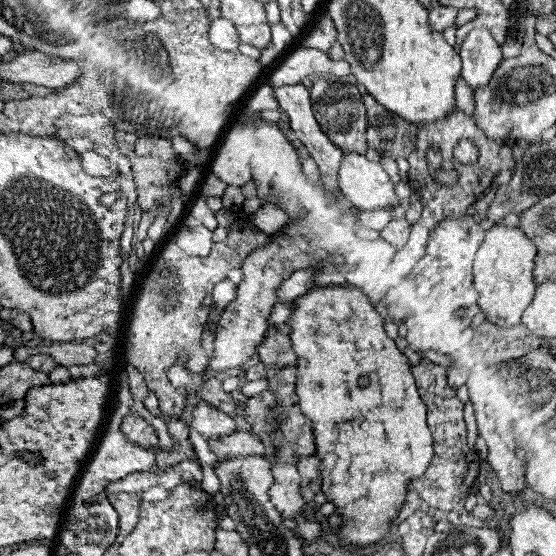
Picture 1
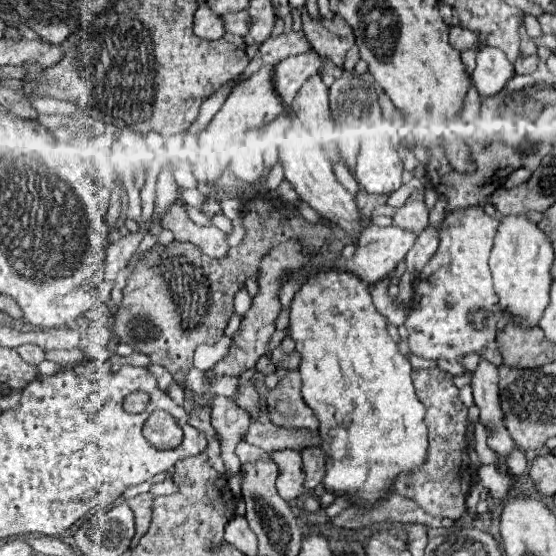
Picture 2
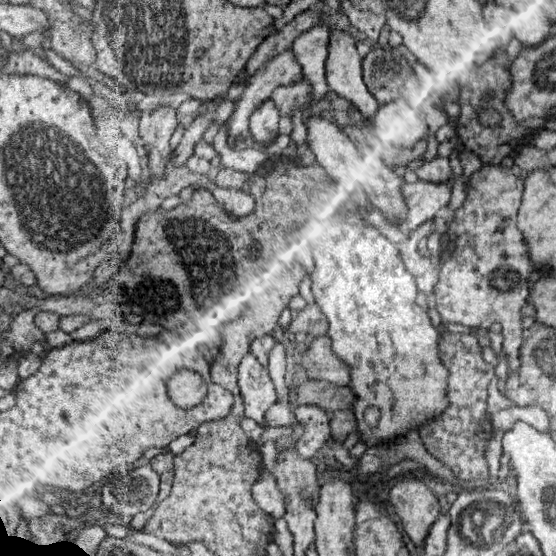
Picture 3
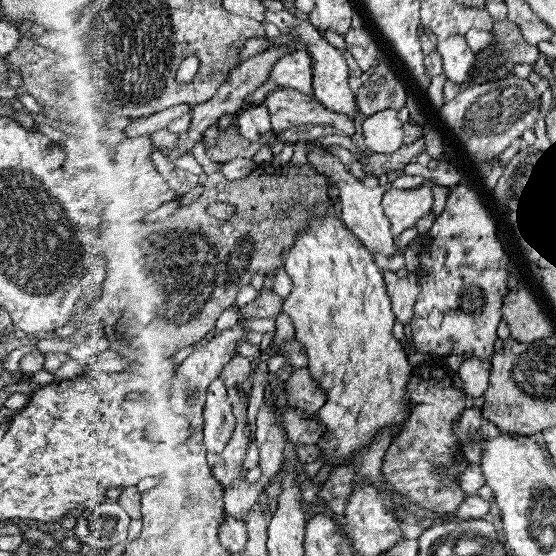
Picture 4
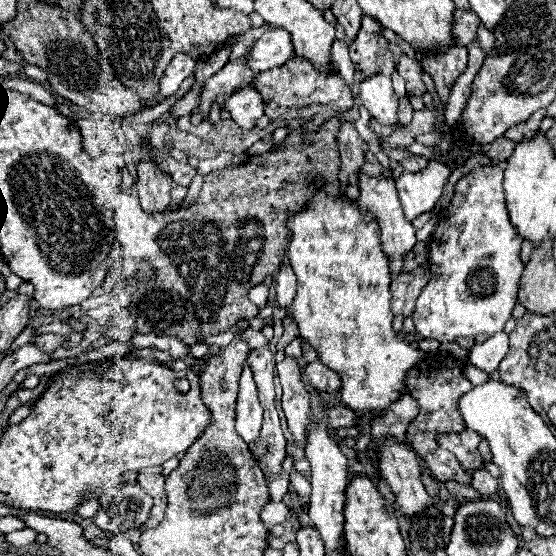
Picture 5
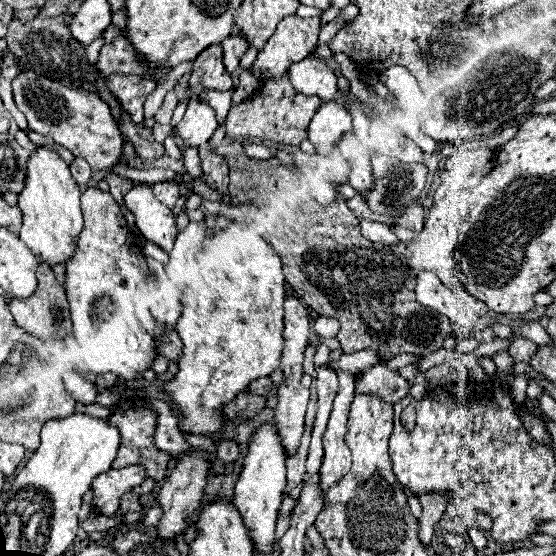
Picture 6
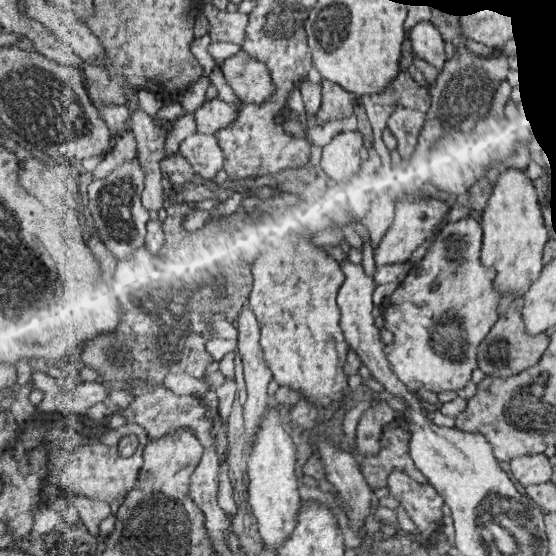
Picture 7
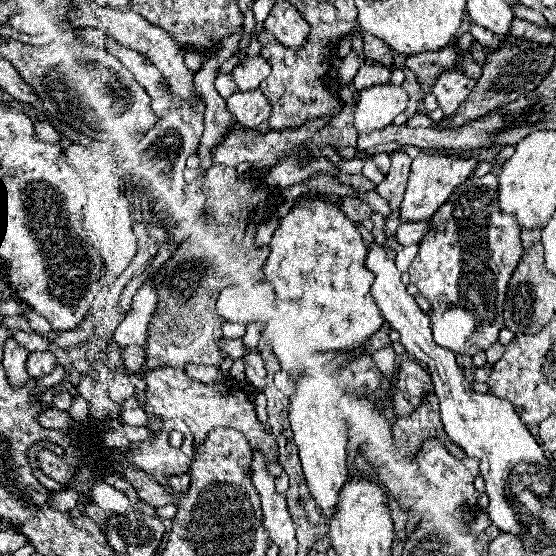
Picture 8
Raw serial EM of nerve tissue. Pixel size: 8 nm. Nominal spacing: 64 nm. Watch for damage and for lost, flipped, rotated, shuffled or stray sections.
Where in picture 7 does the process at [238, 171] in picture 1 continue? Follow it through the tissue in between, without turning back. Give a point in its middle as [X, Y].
[203, 153]

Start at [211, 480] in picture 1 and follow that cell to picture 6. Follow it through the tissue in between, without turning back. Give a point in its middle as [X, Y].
[336, 457]

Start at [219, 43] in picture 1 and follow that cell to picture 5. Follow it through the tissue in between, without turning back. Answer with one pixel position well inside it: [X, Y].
[241, 0]

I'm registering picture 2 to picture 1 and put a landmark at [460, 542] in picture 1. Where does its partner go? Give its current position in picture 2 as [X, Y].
[460, 548]

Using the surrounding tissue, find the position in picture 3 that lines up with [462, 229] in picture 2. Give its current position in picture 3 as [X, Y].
[489, 191]

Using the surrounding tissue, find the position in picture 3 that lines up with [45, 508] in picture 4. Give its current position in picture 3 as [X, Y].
[72, 475]

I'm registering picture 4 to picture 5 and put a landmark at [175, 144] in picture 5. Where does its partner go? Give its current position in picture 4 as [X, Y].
[174, 147]

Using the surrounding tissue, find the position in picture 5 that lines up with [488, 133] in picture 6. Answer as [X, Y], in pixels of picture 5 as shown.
[81, 111]

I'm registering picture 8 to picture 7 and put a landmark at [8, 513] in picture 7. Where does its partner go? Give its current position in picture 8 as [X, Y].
[66, 490]

